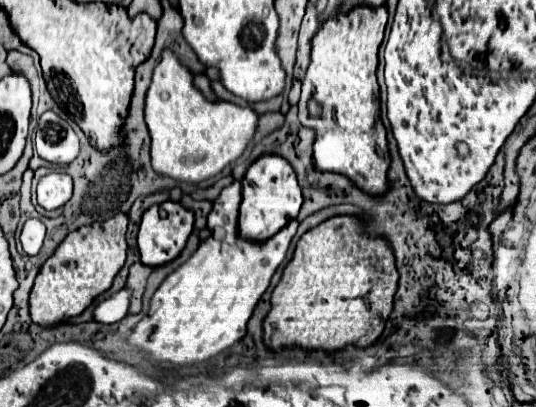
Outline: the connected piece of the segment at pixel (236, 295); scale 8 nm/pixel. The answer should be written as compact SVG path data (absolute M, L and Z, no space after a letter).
M232 182L212 202L212 212L208 214L208 230L212 232L210 238L200 244L188 262L184 262L160 284L150 302L152 316L142 318L128 336L128 342L152 354L152 360L198 364L244 338L246 324L256 304L286 256L290 240L296 234L298 220L292 220L276 236L264 242L240 238L240 190L240 182Z

